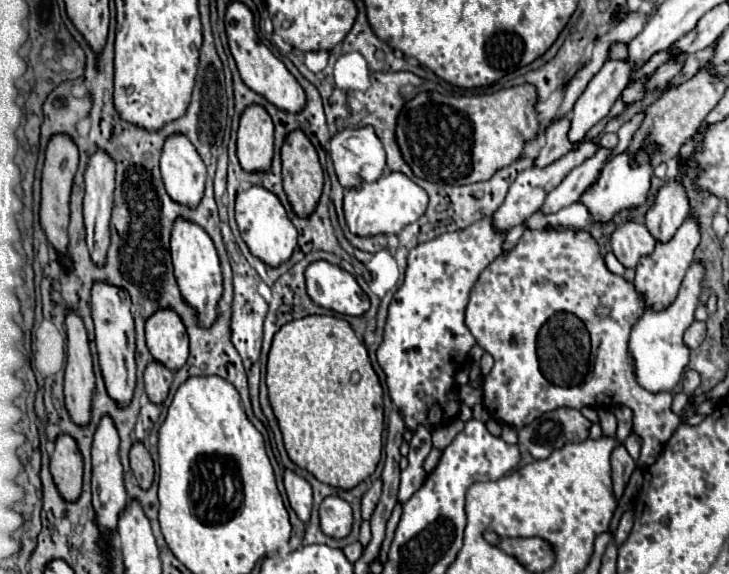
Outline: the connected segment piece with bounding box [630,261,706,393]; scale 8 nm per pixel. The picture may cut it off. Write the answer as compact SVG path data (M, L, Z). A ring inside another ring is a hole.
M694 261L688 269L684 281L682 281L682 287L680 287L676 299L666 309L660 309L660 311L656 311L652 307L646 307L644 315L632 327L630 353L634 357L636 377L638 377L638 383L652 393L672 391L676 387L676 383L682 379L682 375L688 367L690 349L684 345L682 337L684 337L684 331L694 321L694 311L696 311L698 301L700 301L704 277L706 277L704 263Z

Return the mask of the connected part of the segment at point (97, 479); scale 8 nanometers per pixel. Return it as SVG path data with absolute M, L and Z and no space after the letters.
M104 415L96 427L94 443L92 443L92 505L96 511L96 523L110 533L116 529L118 515L124 509L124 505L128 503L128 493L126 493L124 477L122 477L122 463L120 463L120 455L118 455L118 445L120 445L120 437L118 437L116 425L114 425L112 417Z

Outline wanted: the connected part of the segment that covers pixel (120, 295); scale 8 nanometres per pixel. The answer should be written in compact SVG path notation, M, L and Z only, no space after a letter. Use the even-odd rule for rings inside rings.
M96 281L92 287L90 307L96 325L96 347L108 395L114 401L118 401L118 405L126 405L132 399L136 383L136 363L134 363L136 345L134 345L134 321L130 313L130 297L128 293L124 293L124 289L116 289L116 285L108 281Z

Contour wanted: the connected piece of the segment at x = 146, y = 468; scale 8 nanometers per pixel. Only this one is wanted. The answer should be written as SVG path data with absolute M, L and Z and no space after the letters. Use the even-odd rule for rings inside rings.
M136 441L130 449L130 467L132 467L134 477L138 479L140 487L148 489L154 479L154 463L142 441Z

